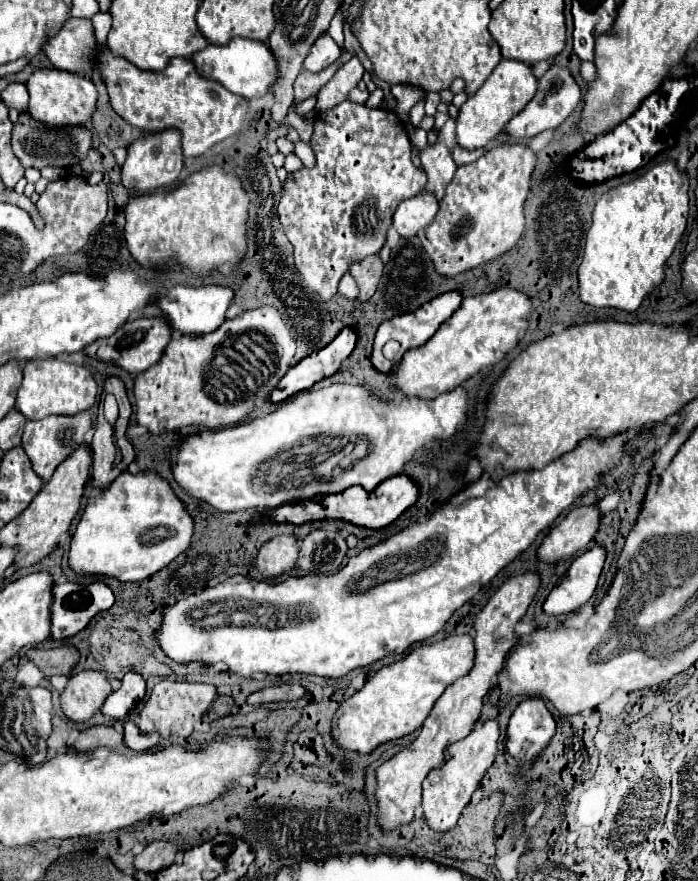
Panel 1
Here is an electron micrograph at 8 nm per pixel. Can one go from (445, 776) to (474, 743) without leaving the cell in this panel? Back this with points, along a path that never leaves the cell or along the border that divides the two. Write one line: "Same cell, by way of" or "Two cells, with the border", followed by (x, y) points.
Same cell, by way of (474, 755)

